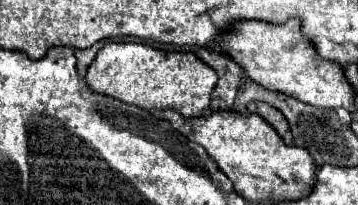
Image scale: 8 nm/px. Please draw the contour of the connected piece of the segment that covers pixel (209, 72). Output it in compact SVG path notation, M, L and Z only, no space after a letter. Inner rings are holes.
M108 43L104 45L84 77L86 85L102 95L138 105L146 111L174 109L192 119L204 115L210 105L210 93L218 81L216 71L202 63L194 53L158 51L142 43Z

